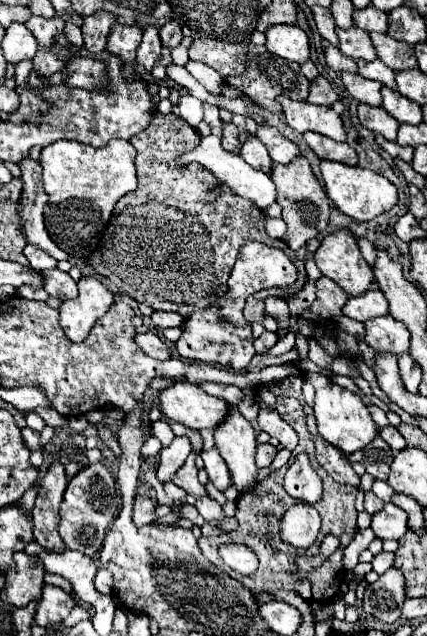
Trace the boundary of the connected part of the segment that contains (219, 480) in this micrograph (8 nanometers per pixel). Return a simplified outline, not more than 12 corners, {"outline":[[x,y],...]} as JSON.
{"outline":[[216,447],[200,453],[210,481],[220,491],[232,483]]}

